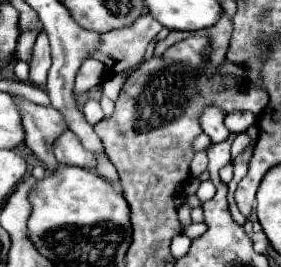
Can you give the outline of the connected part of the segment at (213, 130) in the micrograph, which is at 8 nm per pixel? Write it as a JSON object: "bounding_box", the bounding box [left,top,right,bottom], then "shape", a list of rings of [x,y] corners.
{"bounding_box":[199,106,229,142],"shape":[[[217,106],[203,108],[201,118],[199,118],[199,126],[211,138],[211,142],[223,142],[223,140],[227,140],[229,130],[225,128],[223,118],[225,118],[225,110],[223,108],[217,108]]]}

